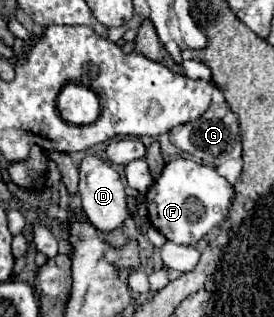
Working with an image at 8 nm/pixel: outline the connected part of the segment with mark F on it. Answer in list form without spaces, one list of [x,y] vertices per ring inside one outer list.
[[[177,158],[165,164],[161,176],[147,192],[149,220],[167,240],[195,246],[207,232],[217,228],[227,218],[233,194],[233,186],[213,166]]]

